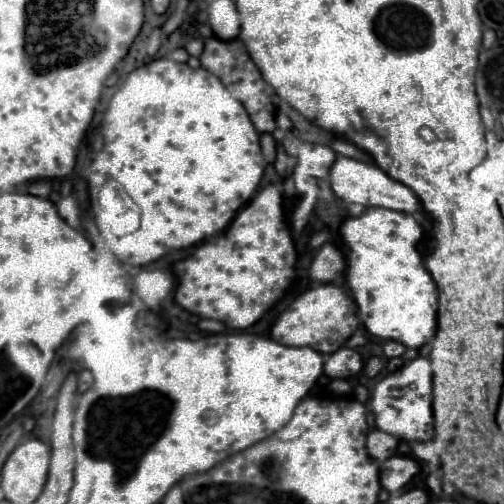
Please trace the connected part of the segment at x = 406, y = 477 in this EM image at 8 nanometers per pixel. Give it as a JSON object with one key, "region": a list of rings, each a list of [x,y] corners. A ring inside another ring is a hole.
{"region":[[[393,456],[379,464],[379,482],[387,492],[401,490],[419,472],[419,464],[409,456]]]}

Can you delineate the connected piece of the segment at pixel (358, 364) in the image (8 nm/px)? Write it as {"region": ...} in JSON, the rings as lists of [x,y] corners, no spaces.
{"region":[[[341,348],[327,356],[325,360],[325,376],[329,378],[351,378],[359,374],[363,368],[361,354],[351,348]]]}

